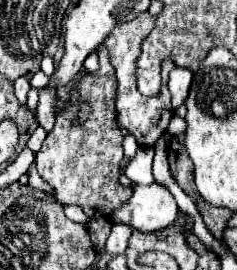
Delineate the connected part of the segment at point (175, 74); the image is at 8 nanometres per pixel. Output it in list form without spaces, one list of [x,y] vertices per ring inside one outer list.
[[[174,67],[170,71],[170,77],[168,77],[168,89],[172,93],[172,107],[180,107],[186,97],[188,97],[188,89],[190,89],[190,83],[192,83],[192,71],[188,69],[182,69],[182,67]]]

